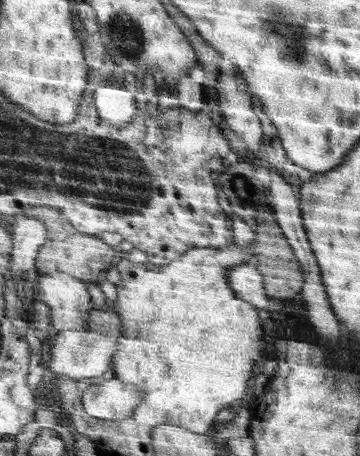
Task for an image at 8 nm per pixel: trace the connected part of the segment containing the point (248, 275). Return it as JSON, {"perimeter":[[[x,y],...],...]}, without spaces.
{"perimeter":[[[243,264],[233,268],[229,272],[229,277],[233,277],[233,289],[237,289],[237,294],[243,299],[251,301],[260,309],[275,309],[280,311],[286,301],[278,301],[269,297],[266,292],[266,281],[263,279],[262,271],[257,264]]]}

